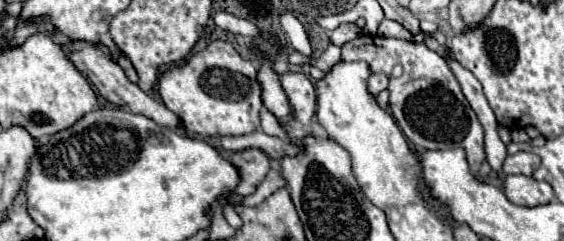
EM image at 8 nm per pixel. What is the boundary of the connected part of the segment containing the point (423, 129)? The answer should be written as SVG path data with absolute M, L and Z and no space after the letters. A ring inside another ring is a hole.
M359 34L353 42L343 46L341 60L365 60L371 66L371 72L385 74L389 78L389 110L399 124L401 132L417 146L427 150L447 150L447 148L465 148L471 172L477 174L481 162L485 160L485 132L473 114L467 98L461 92L461 86L453 72L449 70L443 56L429 50L425 44ZM395 68L401 68L397 74Z

